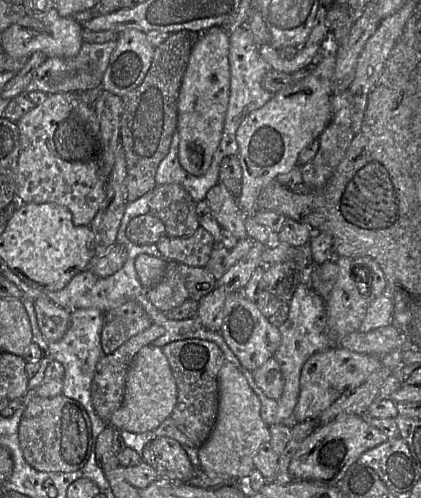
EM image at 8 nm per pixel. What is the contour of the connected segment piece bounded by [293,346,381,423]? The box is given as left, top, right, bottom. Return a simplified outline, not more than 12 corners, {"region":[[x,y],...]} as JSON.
{"region":[[339,346],[301,369],[294,422],[315,420],[380,358]]}

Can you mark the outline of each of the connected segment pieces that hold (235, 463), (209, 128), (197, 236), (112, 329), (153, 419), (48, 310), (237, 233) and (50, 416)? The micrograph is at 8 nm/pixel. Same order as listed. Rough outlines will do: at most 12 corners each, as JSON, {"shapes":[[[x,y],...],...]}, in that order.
{"shapes":[[[225,362],[219,406],[197,449],[209,477],[245,482],[270,440],[261,403]],[[200,35],[178,96],[178,159],[208,171],[229,100],[229,35]],[[201,226],[191,237],[162,237],[166,261],[204,268],[215,248]],[[135,301],[103,313],[104,354],[154,325]],[[147,345],[127,371],[109,424],[154,431],[171,416],[177,387],[159,347]],[[36,298],[38,328],[47,343],[61,340],[71,312]],[[222,184],[206,201],[222,229],[248,237],[237,199]],[[62,394],[33,396],[18,427],[36,470],[73,472],[88,459],[91,421]]]}

